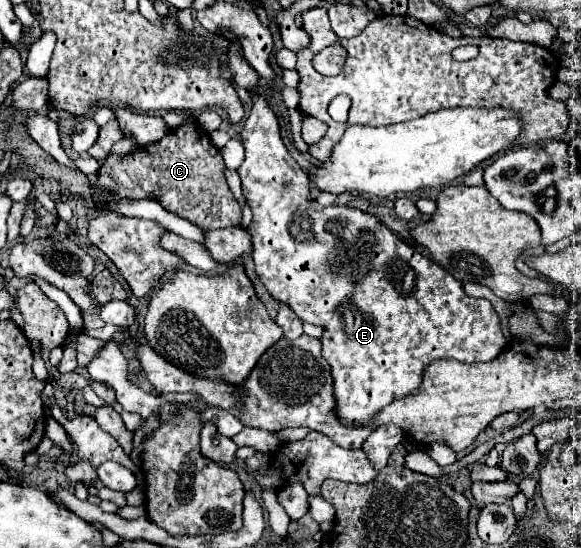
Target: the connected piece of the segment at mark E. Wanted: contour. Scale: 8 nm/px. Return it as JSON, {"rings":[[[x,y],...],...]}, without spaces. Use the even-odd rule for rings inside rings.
{"rings":[[[219,30],[217,36],[229,44],[229,72],[231,82],[237,88],[245,88],[253,96],[251,114],[241,130],[241,142],[245,146],[245,162],[239,166],[243,182],[243,194],[253,210],[253,222],[249,232],[253,236],[253,260],[257,274],[269,294],[293,308],[293,312],[315,326],[323,328],[321,344],[323,358],[331,366],[335,410],[341,426],[361,428],[367,426],[385,406],[397,398],[415,394],[421,388],[421,374],[429,362],[441,358],[453,358],[457,362],[489,362],[503,348],[507,340],[501,330],[501,318],[489,300],[469,298],[463,284],[457,282],[445,268],[437,266],[431,258],[407,246],[397,234],[393,234],[377,216],[351,206],[321,206],[307,196],[309,174],[293,160],[283,144],[279,118],[271,110],[265,96],[259,94],[259,74],[241,56],[241,38]],[[345,258],[345,262],[337,262]]]}

